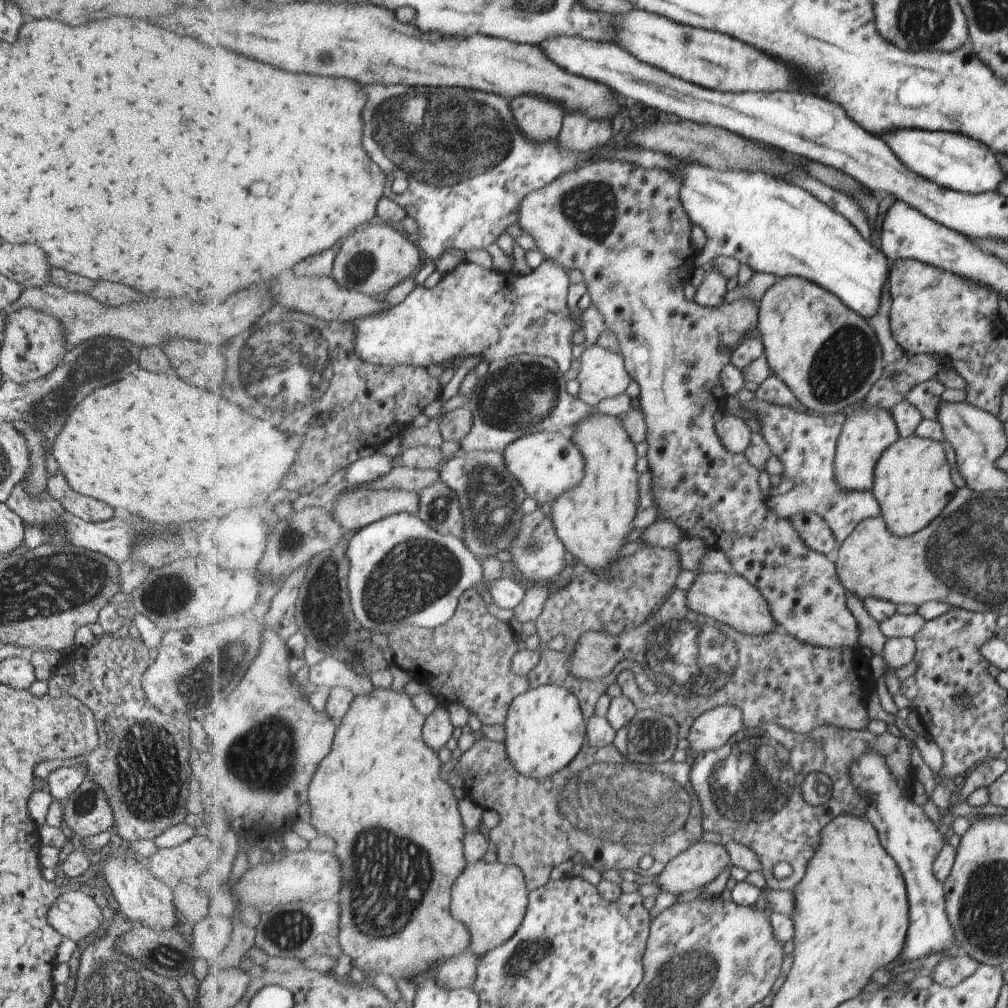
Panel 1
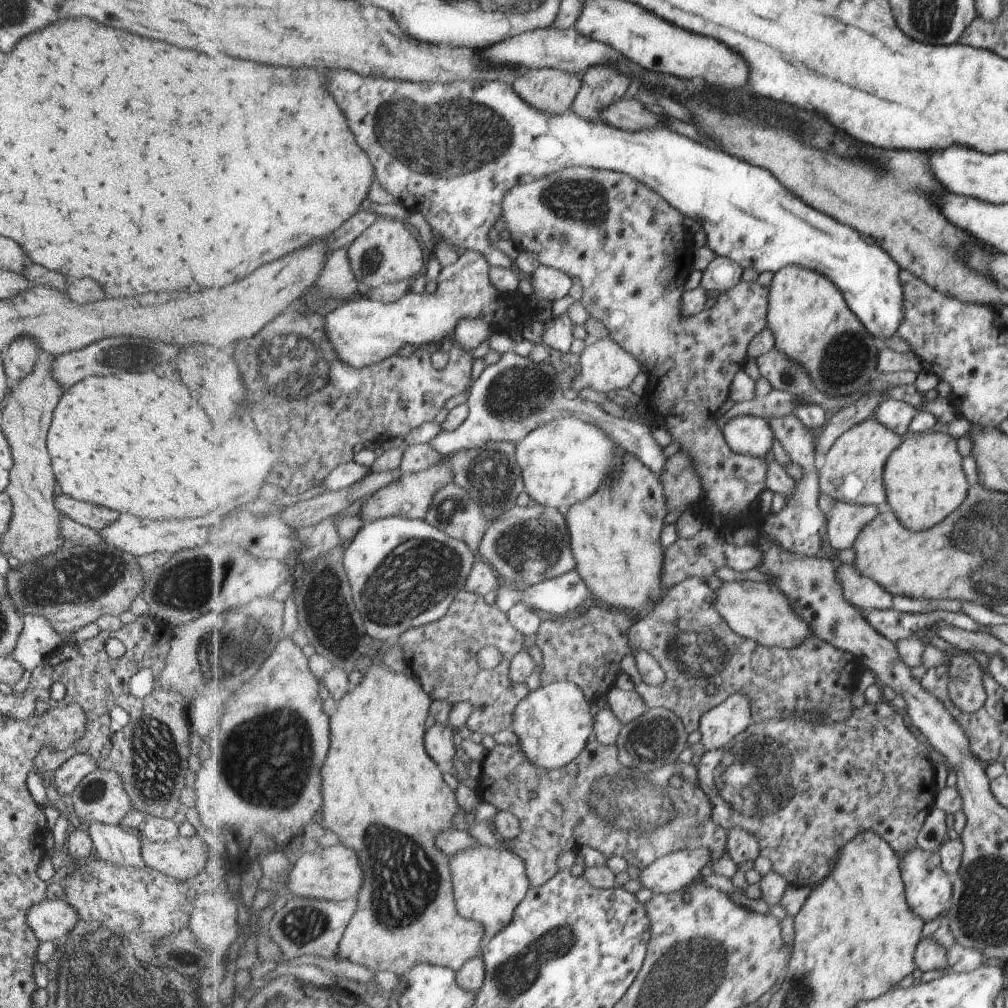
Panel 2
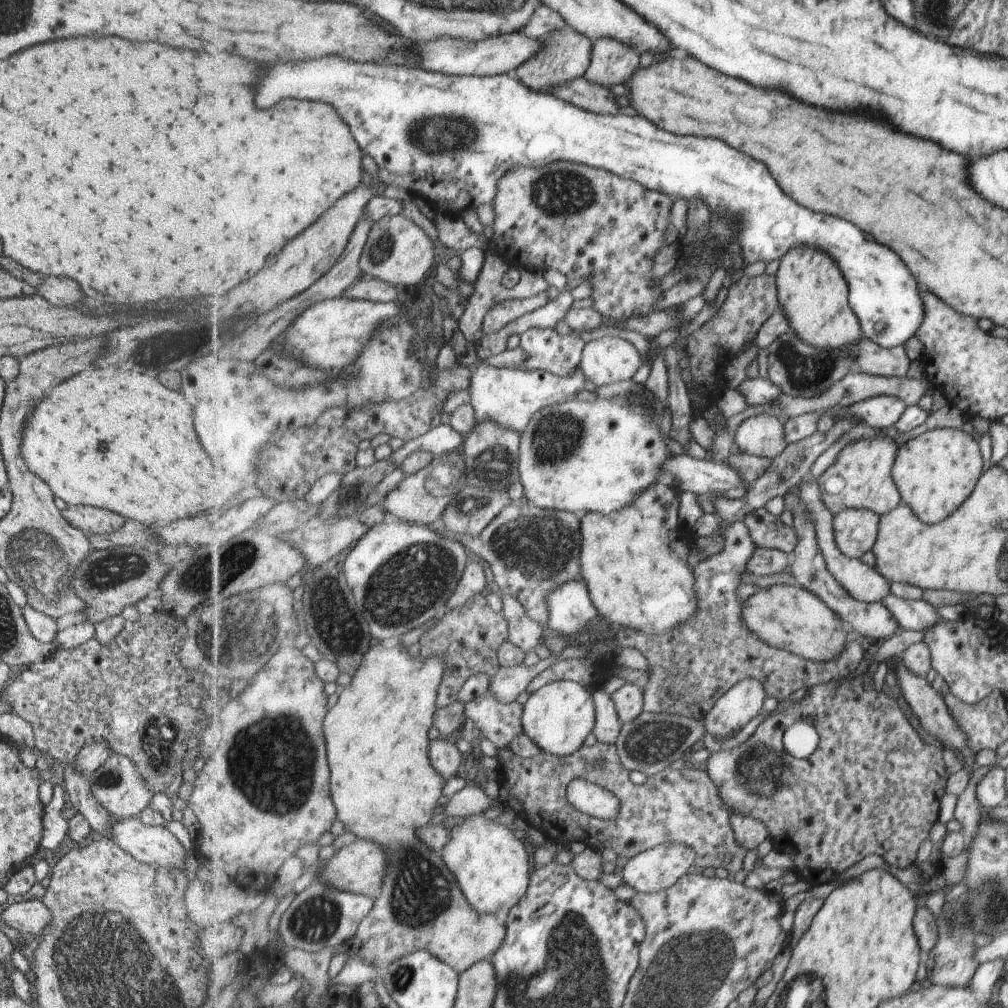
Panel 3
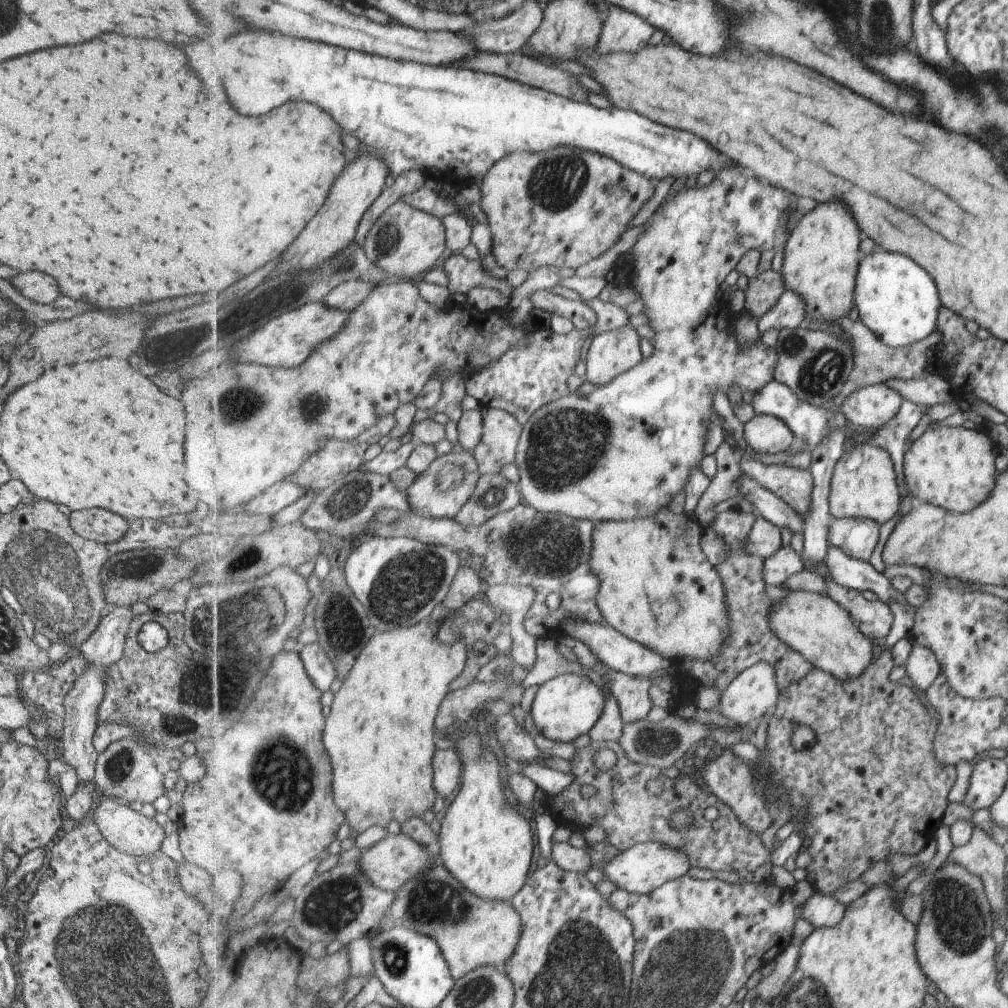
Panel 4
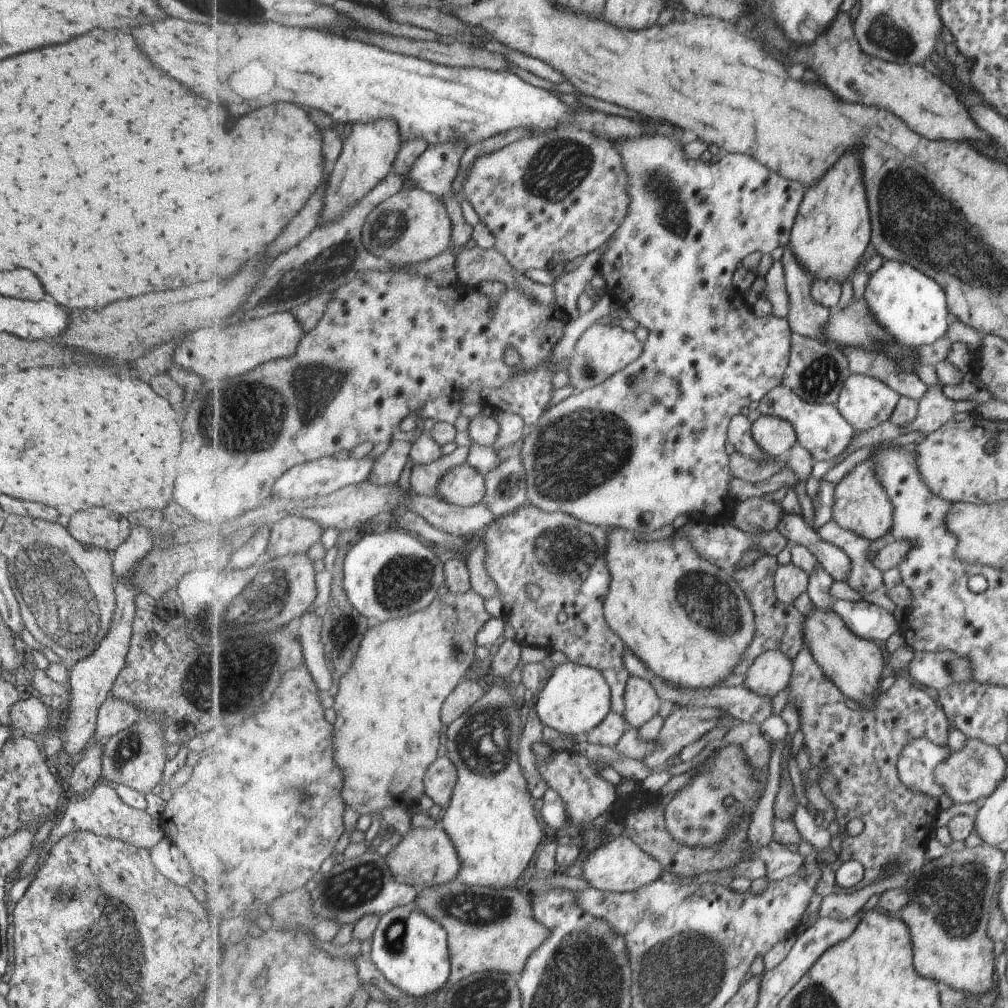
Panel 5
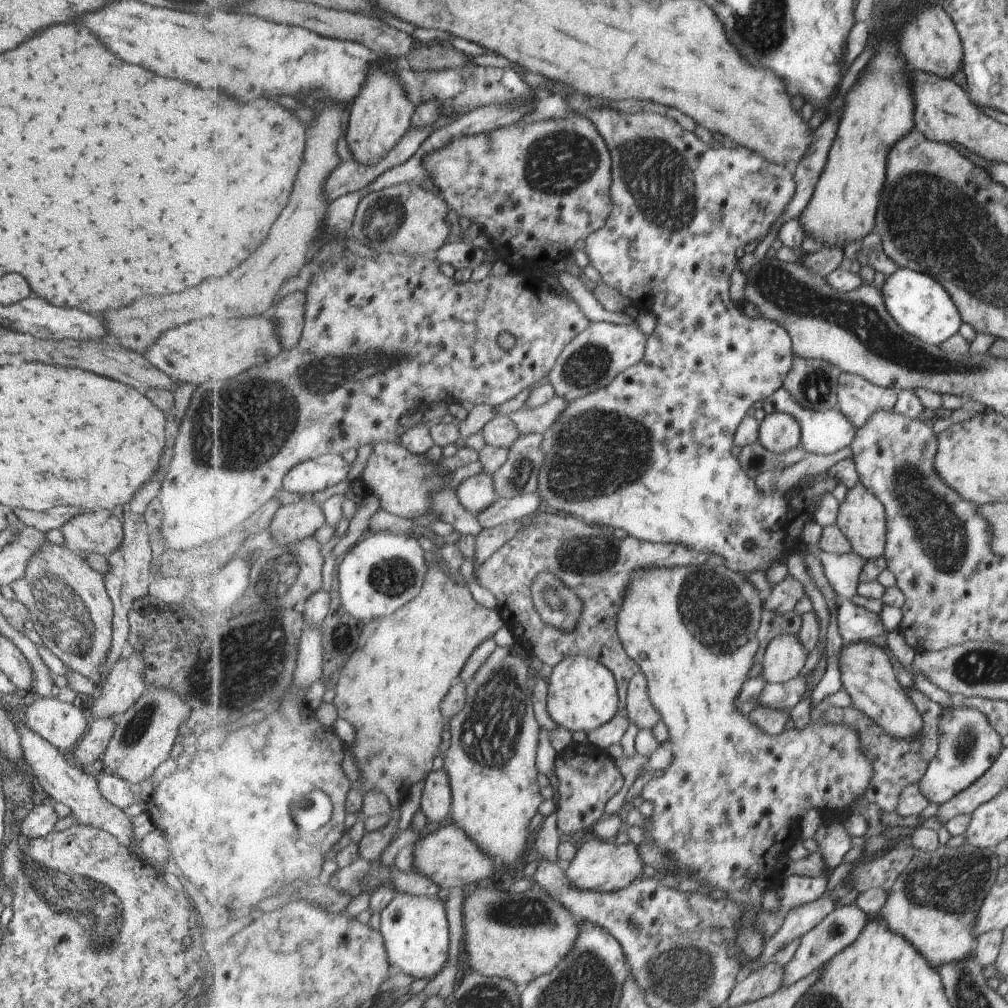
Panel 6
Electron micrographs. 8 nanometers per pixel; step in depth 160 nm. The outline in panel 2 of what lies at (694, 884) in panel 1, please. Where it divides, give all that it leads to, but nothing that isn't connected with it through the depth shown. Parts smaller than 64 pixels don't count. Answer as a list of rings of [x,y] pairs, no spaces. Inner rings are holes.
[[[707,848],[674,851],[643,867],[638,880],[654,894],[670,894],[700,879],[701,870],[711,864]]]

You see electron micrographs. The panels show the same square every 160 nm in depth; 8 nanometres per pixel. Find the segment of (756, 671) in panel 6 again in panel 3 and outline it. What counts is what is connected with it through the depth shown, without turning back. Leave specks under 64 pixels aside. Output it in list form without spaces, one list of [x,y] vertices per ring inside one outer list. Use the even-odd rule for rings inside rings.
[[[703,513],[693,526],[695,535],[701,537],[725,537],[725,548],[721,553],[716,554],[711,559],[699,563],[694,568],[695,592],[697,594],[698,609],[694,617],[689,617],[684,623],[677,625],[673,630],[664,632],[662,635],[647,635],[643,631],[622,627],[617,630],[616,638],[620,646],[636,648],[645,656],[650,669],[649,680],[644,690],[645,704],[644,710],[649,712],[673,713],[687,718],[702,721],[699,714],[691,714],[691,710],[701,710],[701,714],[707,714],[713,708],[709,702],[717,702],[729,688],[733,688],[738,682],[749,677],[759,680],[766,688],[768,696],[773,696],[777,701],[786,701],[793,692],[799,688],[808,690],[823,683],[831,683],[836,679],[849,676],[855,672],[871,650],[869,644],[864,641],[846,642],[846,647],[842,650],[841,656],[837,656],[830,661],[816,661],[803,658],[791,651],[772,647],[769,643],[762,641],[742,619],[742,606],[744,602],[737,596],[737,586],[741,583],[740,578],[745,571],[747,561],[756,549],[749,528],[743,521],[737,521],[727,529],[720,524],[721,519],[715,513]]]

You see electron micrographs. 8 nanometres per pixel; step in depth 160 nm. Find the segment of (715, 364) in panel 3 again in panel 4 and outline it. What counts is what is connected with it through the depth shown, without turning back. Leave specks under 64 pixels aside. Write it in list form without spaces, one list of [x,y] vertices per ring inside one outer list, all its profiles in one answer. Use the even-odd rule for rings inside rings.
[[[772,268],[749,278],[747,286],[742,312],[759,320],[778,304],[787,289],[782,273]]]

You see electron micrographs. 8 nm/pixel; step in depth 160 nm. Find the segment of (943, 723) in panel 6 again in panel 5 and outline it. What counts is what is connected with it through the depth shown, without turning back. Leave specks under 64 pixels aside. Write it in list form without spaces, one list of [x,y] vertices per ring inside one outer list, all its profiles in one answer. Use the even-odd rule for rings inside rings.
[[[967,739],[963,748],[935,766],[935,783],[939,783],[953,804],[981,802],[990,796],[1006,776],[1006,762],[997,747],[977,739]]]

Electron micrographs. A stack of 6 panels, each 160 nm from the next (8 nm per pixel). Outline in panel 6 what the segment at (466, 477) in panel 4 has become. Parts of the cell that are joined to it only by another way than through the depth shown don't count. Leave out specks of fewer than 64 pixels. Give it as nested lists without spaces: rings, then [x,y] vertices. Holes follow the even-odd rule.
[[[481,473],[464,480],[456,488],[461,504],[473,514],[493,506],[498,498],[493,477]]]

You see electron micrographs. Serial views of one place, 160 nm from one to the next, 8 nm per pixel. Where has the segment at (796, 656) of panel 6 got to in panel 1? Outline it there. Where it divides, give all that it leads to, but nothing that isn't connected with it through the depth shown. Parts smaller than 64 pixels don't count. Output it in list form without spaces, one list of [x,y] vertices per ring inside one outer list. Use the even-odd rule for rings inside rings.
[[[720,706],[703,713],[693,723],[688,742],[698,753],[717,749],[726,751],[730,738],[746,727],[743,711],[739,707]]]

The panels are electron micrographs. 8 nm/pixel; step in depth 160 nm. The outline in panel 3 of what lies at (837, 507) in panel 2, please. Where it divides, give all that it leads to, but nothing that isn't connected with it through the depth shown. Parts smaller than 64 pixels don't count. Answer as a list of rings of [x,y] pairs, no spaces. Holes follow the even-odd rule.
[[[845,509],[834,515],[834,535],[838,547],[848,556],[859,559],[874,547],[878,515],[867,509]]]

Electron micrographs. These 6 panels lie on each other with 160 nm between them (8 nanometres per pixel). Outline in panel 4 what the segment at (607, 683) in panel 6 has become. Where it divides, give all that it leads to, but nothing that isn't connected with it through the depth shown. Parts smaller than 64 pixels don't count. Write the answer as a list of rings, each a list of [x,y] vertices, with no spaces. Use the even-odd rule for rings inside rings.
[[[561,675],[540,686],[532,701],[532,720],[539,733],[559,742],[577,740],[579,735],[589,735],[598,724],[605,708],[601,690],[586,676]]]

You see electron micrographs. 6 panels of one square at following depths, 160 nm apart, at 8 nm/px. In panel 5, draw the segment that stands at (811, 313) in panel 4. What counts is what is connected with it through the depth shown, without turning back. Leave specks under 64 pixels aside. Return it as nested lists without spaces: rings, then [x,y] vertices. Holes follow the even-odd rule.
[[[847,154],[819,186],[807,190],[790,238],[791,250],[801,266],[815,279],[845,282],[859,272],[862,260],[871,247],[871,218],[867,192],[863,188],[863,172],[855,154]]]

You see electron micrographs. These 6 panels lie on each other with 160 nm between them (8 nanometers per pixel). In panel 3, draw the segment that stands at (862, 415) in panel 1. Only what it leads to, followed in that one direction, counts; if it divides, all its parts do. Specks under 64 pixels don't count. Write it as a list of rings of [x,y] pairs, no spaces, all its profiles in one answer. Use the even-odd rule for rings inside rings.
[[[877,433],[874,437],[863,437],[846,444],[837,455],[835,462],[817,479],[821,487],[823,502],[836,515],[845,509],[867,509],[875,511],[876,515],[889,514],[899,504],[899,495],[893,484],[890,468],[897,450],[891,433]]]

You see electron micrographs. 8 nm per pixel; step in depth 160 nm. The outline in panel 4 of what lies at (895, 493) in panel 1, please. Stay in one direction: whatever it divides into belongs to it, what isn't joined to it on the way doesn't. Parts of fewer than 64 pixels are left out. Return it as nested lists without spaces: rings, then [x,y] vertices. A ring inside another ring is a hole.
[[[938,426],[927,428],[903,453],[904,483],[913,499],[950,513],[966,513],[990,493],[997,477],[989,436],[975,429]]]

